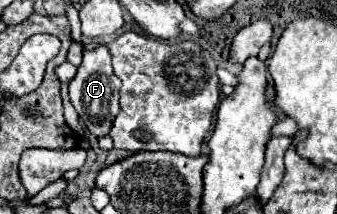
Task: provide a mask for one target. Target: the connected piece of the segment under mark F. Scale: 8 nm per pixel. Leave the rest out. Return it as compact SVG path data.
M99 46L95 50L85 50L83 52L83 62L79 64L79 72L69 84L69 100L79 114L79 122L95 138L103 138L111 132L113 120L119 114L119 86L121 86L121 82L113 74L109 50L105 46Z

